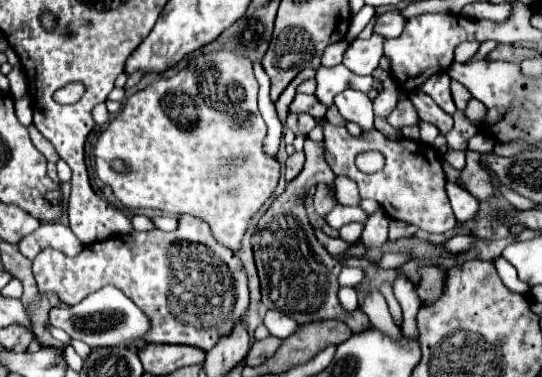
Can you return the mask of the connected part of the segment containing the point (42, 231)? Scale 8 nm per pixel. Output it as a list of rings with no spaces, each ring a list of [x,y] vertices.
[[[43,222],[35,232],[19,242],[21,254],[31,260],[45,248],[55,248],[67,256],[75,256],[83,250],[83,242],[69,230],[69,226],[59,222]]]

